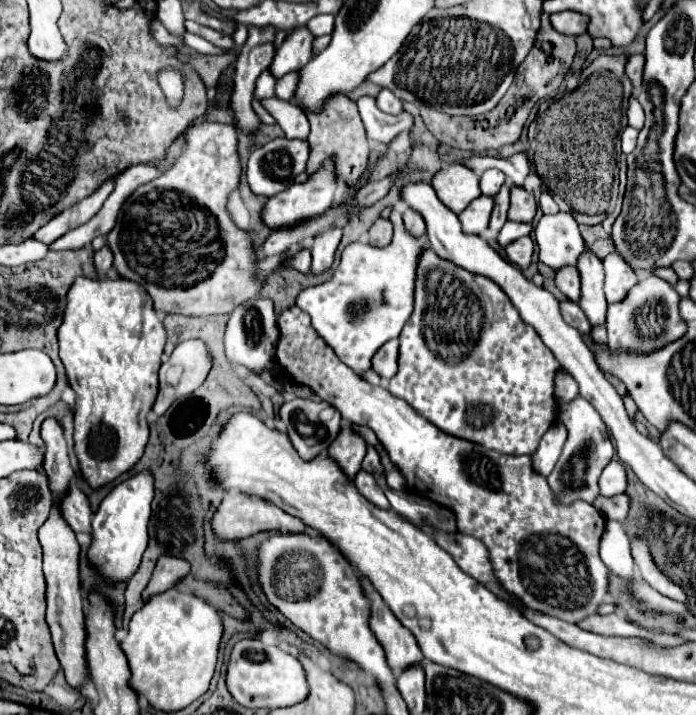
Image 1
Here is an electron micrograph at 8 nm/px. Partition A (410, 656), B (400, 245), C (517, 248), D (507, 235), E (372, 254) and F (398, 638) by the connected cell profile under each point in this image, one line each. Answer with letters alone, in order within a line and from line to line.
A F
B E
C
D

